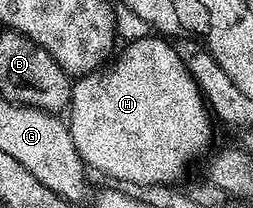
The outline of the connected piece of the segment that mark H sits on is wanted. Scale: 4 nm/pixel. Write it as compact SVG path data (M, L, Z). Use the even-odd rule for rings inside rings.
M151 35L144 39L131 41L125 46L126 50L122 54L119 52L105 67L85 73L77 78L70 87L70 104L68 106L68 124L72 143L76 143L76 151L80 151L80 159L91 170L103 173L106 177L115 177L118 181L127 181L130 185L170 185L173 181L178 181L186 173L186 168L201 155L211 148L210 140L214 137L214 125L210 109L207 108L203 100L202 91L196 79L193 78L187 65L187 58L181 57L170 45L171 42L162 35Z

